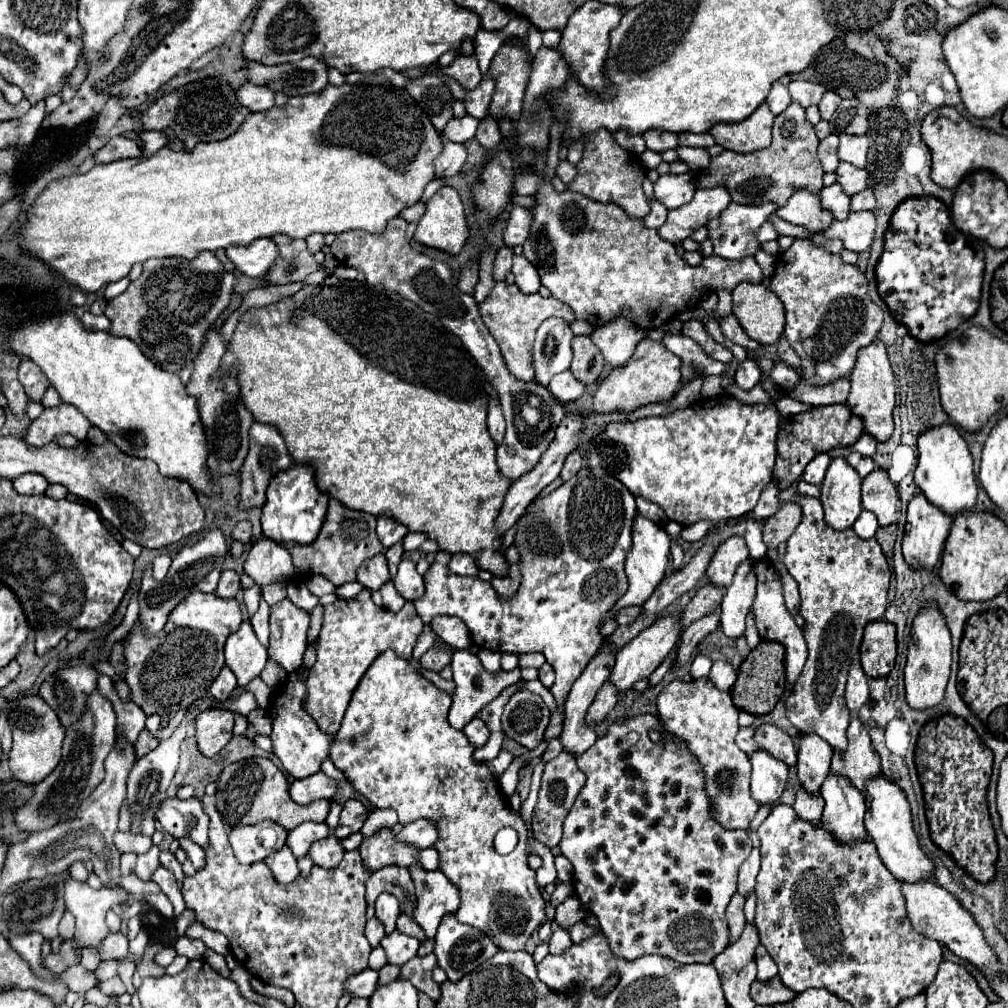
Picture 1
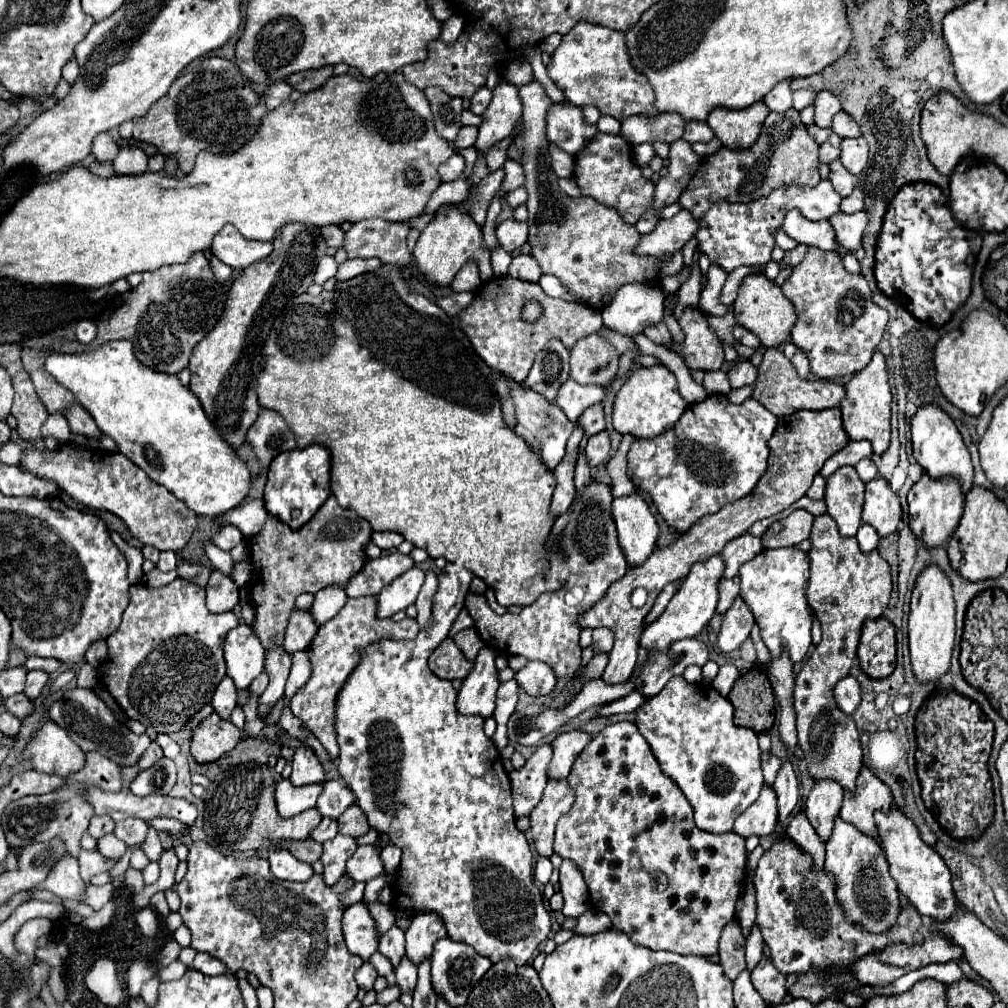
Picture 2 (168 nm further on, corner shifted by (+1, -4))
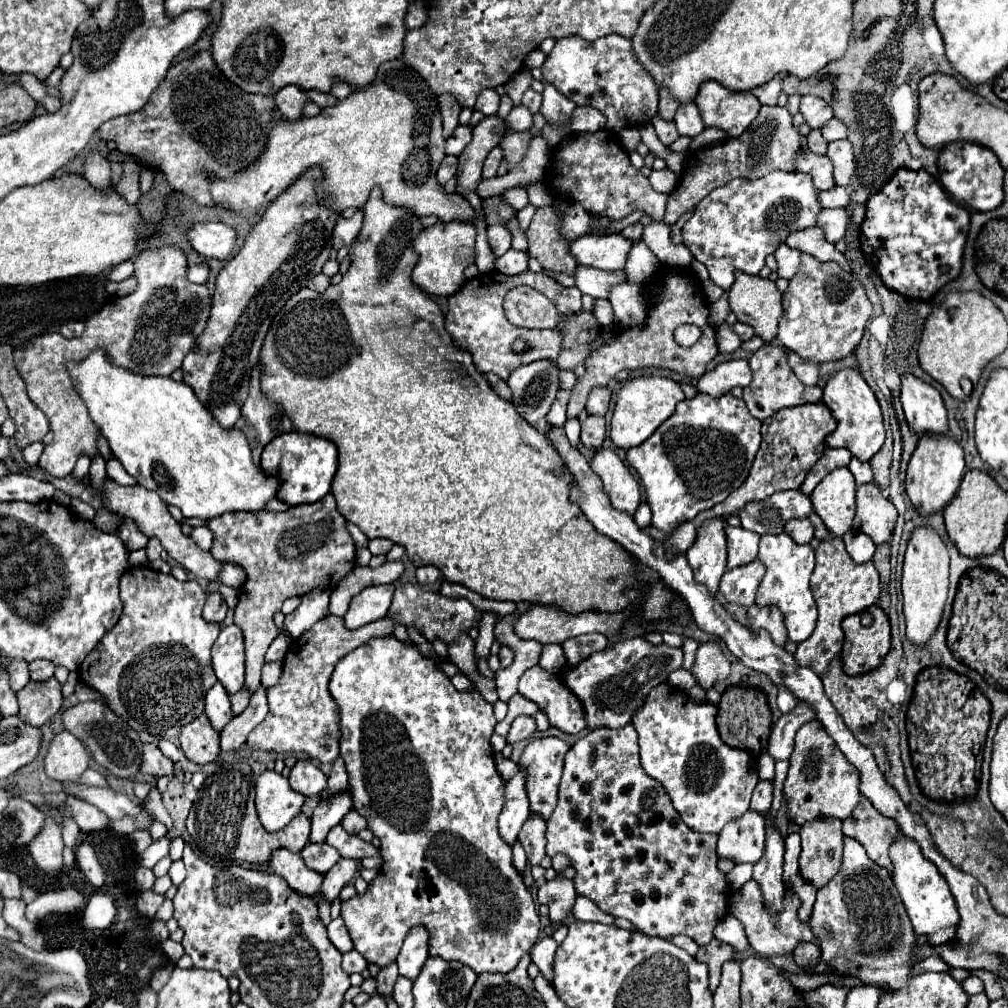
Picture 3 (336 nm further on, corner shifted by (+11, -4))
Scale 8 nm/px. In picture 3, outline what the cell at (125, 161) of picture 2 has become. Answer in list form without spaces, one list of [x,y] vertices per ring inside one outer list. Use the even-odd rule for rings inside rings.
[[[128,159],[122,165],[124,165],[124,177],[116,185],[116,193],[120,193],[120,197],[124,197],[130,205],[138,205],[140,201],[140,187],[138,187],[140,165],[134,159]]]

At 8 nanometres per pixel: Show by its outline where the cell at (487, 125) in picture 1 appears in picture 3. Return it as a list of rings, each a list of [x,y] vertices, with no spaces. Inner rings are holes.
[[[494,147],[494,149],[490,151],[490,155],[488,155],[486,163],[484,163],[484,171],[482,171],[482,177],[484,177],[484,179],[496,177],[496,171],[498,171],[500,163],[502,163],[502,149],[500,149],[500,147]]]

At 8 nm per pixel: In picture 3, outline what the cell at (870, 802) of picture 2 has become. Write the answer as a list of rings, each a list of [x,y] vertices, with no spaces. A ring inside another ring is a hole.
[[[862,797],[858,807],[854,809],[852,817],[844,821],[842,831],[846,837],[852,837],[860,845],[864,845],[864,849],[872,861],[876,861],[880,867],[892,871],[892,861],[888,855],[888,849],[896,841],[900,829],[892,819],[880,815],[866,797]]]

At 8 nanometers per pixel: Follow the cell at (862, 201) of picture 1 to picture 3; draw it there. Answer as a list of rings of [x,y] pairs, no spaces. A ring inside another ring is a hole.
[[[832,187],[828,191],[818,191],[818,201],[824,209],[836,209],[848,205],[848,189],[846,187]]]

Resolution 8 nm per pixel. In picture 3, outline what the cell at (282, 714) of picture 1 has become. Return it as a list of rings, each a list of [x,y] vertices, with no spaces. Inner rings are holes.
[[[298,761],[290,771],[290,787],[304,797],[314,797],[324,791],[326,781],[328,777],[320,771],[320,767],[310,761]]]

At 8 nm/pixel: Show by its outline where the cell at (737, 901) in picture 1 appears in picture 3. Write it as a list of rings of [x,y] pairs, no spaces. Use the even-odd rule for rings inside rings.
[[[712,939],[708,945],[700,947],[696,953],[698,961],[704,961],[710,967],[710,991],[714,993],[720,981],[720,973],[722,973],[722,965],[730,959],[734,959],[734,949],[718,939]]]

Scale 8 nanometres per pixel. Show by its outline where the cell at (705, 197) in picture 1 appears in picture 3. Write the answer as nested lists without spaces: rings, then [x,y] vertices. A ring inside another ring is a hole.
[[[620,233],[614,235],[586,235],[570,243],[570,255],[578,265],[596,267],[604,271],[624,269],[626,255],[632,241],[624,239]]]

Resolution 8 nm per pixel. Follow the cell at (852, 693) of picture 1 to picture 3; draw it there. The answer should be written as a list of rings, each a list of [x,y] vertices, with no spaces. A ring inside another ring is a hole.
[[[800,703],[800,705],[796,705],[794,711],[782,715],[776,721],[776,725],[772,729],[772,735],[770,735],[770,743],[768,743],[768,753],[772,755],[774,761],[790,757],[792,747],[794,747],[794,735],[796,735],[796,731],[806,721],[812,721],[812,719],[814,719],[814,711],[810,709],[810,705]]]

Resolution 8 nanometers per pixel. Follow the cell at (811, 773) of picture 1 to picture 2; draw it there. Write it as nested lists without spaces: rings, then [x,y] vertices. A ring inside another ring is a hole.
[[[814,781],[812,791],[806,799],[806,817],[822,837],[828,841],[834,817],[840,813],[842,805],[842,787],[834,781]]]

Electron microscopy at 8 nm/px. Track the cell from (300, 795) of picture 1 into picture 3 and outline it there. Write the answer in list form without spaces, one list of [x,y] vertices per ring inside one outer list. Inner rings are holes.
[[[264,771],[256,779],[256,811],[266,831],[274,833],[286,827],[304,803],[304,795],[294,793],[288,779],[276,771]]]

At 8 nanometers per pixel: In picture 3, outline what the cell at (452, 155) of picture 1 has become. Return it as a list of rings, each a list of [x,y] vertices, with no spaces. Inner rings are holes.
[[[446,155],[446,157],[444,157],[444,161],[440,163],[438,173],[436,173],[436,177],[438,177],[440,185],[444,185],[446,181],[450,181],[450,179],[456,175],[456,167],[458,167],[458,159],[456,159],[456,157]]]

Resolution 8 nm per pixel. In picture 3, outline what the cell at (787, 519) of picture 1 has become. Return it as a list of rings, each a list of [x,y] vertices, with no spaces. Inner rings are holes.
[[[794,519],[794,521],[788,521],[784,531],[800,545],[804,543],[810,543],[812,537],[814,537],[814,527],[810,523],[810,519]]]

